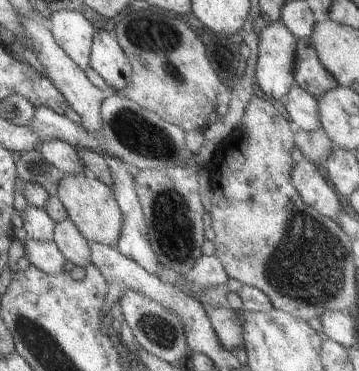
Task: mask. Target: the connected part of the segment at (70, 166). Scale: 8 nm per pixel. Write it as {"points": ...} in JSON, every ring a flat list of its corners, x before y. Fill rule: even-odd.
{"points":[[59,139,43,141,35,149,41,153,41,157,45,161,49,161,53,167,57,167,62,173,75,175,75,173,81,173,85,170,79,153,67,141,60,141]]}

